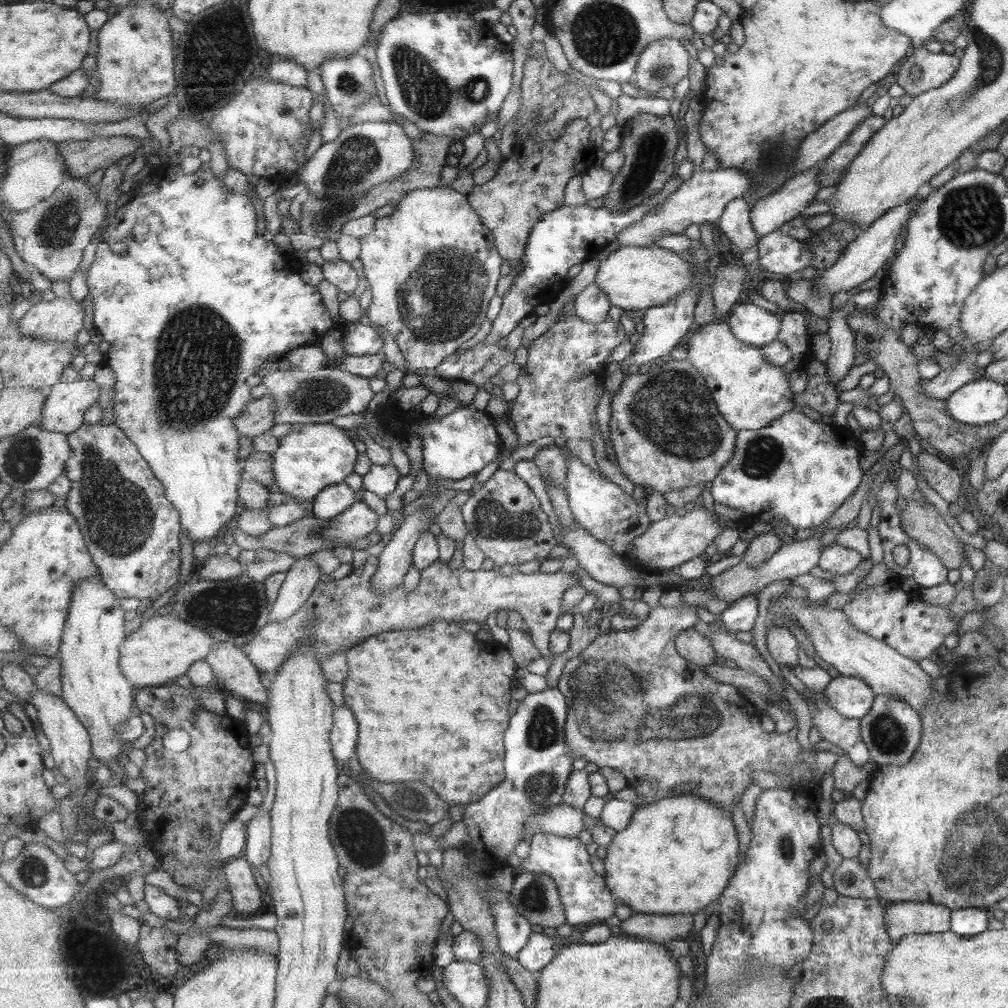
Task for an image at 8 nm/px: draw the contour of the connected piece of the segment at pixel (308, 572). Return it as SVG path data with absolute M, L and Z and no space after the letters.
M312 555L298 558L287 572L277 600L271 612L271 622L285 622L299 612L311 598L317 585L322 581L322 570L316 565Z

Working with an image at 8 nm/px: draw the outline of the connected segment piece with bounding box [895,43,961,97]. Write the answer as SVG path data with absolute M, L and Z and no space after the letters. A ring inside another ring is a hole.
M911 44L909 56L897 70L895 82L903 88L904 93L910 97L919 96L926 90L941 87L958 70L959 59L951 54L943 52L928 52L923 44ZM913 65L919 65L921 76L919 80L909 80L909 68Z

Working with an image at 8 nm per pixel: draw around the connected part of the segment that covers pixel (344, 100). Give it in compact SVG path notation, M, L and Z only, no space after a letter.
M363 53L347 58L327 59L319 69L327 99L344 116L352 116L374 94L375 70Z

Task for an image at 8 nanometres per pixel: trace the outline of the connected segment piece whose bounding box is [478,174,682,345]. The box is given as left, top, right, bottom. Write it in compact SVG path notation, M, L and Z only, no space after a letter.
M676 174L656 195L625 212L618 213L605 206L592 208L584 204L580 207L565 205L543 215L531 231L523 268L514 274L514 283L503 297L502 309L492 322L491 332L478 344L493 344L499 342L501 338L507 338L523 318L534 315L537 306L549 304L565 290L569 281L567 270L571 270L577 264L582 265L599 251L607 252L614 246L619 234L643 220L656 206L660 206L664 200L673 196L681 185L682 180Z

